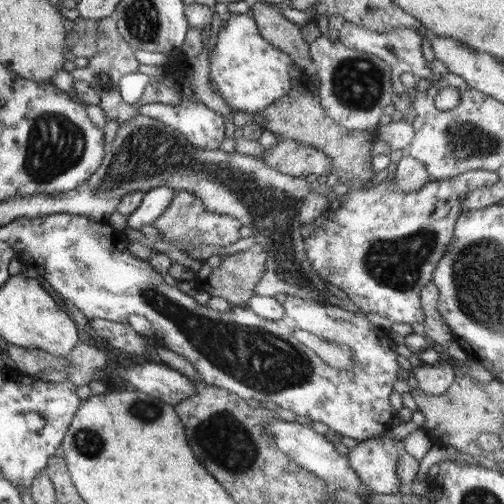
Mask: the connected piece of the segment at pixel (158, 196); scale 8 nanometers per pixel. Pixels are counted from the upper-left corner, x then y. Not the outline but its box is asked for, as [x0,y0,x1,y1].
[127,186,177,230]

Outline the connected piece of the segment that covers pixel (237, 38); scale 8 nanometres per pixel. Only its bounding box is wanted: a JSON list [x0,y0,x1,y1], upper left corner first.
[209,14,300,117]

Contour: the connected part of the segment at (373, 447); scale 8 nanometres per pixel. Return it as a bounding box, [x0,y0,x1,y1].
[347,435,401,494]

